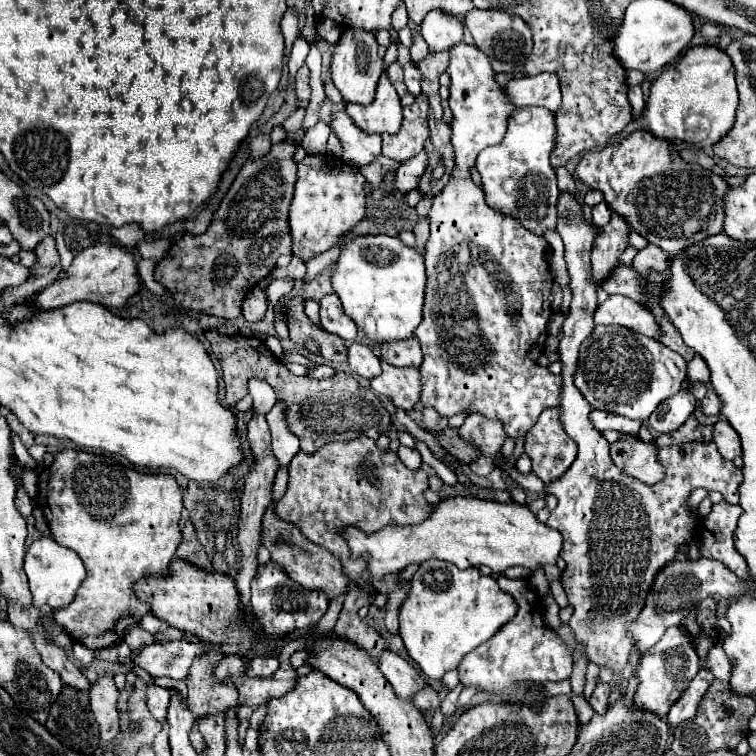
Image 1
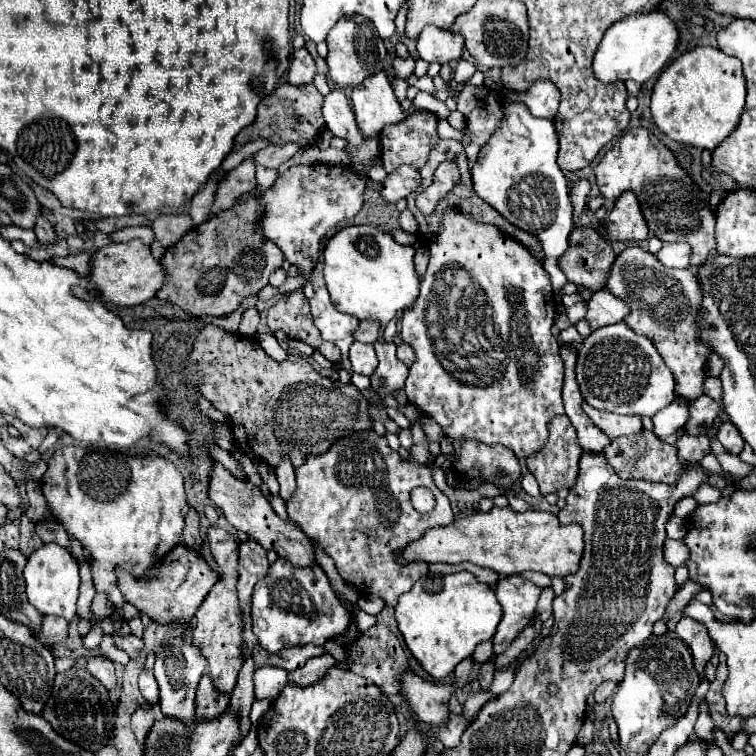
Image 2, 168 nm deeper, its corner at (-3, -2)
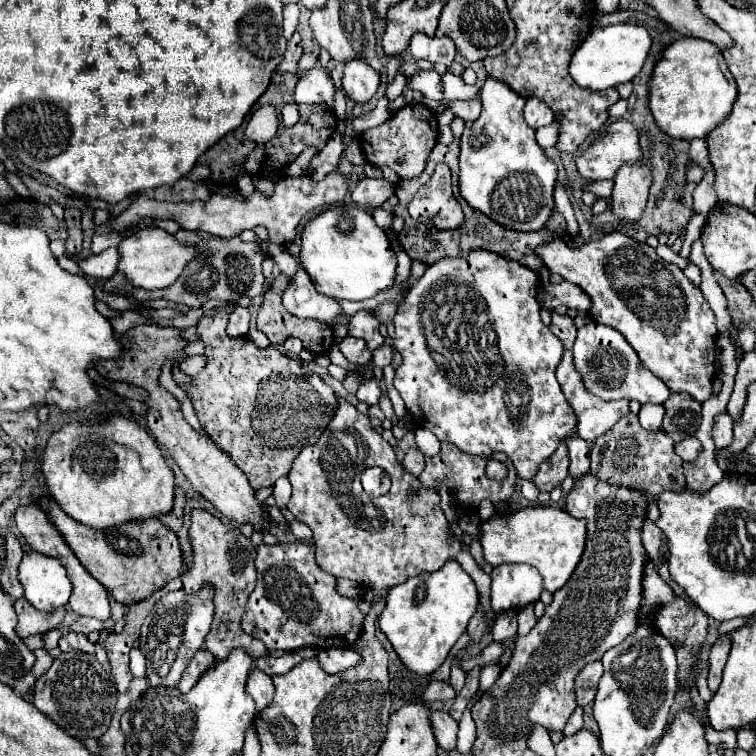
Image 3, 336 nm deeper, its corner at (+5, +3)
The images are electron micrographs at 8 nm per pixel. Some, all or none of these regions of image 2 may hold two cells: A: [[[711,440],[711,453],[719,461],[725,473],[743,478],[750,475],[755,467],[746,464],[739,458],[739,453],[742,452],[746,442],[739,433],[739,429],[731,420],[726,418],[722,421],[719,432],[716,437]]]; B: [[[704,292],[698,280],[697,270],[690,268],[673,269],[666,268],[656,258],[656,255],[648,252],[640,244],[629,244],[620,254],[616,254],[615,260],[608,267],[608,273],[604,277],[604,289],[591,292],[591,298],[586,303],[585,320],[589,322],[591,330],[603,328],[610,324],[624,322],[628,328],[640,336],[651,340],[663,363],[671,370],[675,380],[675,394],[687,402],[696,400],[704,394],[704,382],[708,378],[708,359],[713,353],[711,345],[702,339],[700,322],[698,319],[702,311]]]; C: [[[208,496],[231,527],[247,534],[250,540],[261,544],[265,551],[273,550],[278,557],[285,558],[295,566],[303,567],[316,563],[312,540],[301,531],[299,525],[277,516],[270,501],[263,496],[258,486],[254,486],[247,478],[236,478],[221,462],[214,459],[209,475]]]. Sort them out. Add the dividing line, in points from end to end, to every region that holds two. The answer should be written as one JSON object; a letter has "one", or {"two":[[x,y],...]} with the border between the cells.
{"A":{"two":[[716,436],[716,439],[729,453],[737,455]]},"B":{"two":[[603,289],[618,297],[626,305],[627,313],[623,317],[623,321]]},"C":"one"}

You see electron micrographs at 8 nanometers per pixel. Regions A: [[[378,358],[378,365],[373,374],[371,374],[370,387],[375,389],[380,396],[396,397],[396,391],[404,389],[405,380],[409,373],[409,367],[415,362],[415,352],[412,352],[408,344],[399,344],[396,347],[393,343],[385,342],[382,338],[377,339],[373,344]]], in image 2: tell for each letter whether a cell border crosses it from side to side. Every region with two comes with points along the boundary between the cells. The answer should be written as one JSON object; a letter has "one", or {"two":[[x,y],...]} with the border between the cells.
{"A":{"two":[[396,347],[395,356],[408,367]]}}

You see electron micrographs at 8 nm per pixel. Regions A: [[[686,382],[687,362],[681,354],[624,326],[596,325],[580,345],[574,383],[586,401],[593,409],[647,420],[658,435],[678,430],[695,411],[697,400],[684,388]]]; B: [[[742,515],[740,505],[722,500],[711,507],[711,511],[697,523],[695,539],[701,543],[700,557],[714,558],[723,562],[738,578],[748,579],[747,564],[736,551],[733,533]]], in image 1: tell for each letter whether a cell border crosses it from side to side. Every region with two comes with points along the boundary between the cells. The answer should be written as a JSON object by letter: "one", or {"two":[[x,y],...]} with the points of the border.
{"A":{"two":[[683,388],[664,399],[651,412],[649,420]]},"B":"one"}

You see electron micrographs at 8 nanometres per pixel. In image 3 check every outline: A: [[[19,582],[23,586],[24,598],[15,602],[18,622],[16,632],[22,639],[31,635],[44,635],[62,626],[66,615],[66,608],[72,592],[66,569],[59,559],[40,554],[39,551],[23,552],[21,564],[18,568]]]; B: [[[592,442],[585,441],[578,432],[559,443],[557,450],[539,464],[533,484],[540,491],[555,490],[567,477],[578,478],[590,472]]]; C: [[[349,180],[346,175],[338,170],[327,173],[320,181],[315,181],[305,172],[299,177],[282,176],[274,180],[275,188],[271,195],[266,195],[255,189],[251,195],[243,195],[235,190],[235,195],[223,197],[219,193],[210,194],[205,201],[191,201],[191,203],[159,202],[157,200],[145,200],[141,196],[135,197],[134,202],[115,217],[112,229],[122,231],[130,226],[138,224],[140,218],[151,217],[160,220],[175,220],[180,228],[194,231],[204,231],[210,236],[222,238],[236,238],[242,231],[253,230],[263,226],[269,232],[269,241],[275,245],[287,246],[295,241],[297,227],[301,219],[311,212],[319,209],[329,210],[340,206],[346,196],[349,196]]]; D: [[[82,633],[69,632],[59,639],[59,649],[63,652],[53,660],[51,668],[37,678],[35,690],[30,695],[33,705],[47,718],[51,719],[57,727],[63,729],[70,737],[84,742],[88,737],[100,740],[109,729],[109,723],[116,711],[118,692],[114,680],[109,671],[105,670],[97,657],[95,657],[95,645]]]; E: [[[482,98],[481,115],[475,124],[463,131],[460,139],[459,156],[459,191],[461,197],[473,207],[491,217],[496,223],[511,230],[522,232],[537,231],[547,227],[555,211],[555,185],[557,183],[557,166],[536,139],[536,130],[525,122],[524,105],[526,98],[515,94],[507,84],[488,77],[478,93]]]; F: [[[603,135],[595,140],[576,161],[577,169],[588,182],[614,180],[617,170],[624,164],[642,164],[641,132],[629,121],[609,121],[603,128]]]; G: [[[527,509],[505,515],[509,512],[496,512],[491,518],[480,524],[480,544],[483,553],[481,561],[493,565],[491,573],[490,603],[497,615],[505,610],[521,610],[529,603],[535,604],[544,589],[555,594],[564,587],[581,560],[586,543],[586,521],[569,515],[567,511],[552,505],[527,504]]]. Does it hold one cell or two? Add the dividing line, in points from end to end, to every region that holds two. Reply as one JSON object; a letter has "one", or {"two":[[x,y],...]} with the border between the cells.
{"A":{"two":[[23,598],[36,609],[47,612],[51,612],[61,606],[65,608]]},"B":{"two":[[565,441],[568,458],[570,475]]},"C":"one","D":{"two":[[63,652],[78,650],[94,656]]},"E":"one","F":"one","G":{"two":[[493,568],[497,564],[503,563],[522,562],[532,565],[542,577],[544,588]]}}

